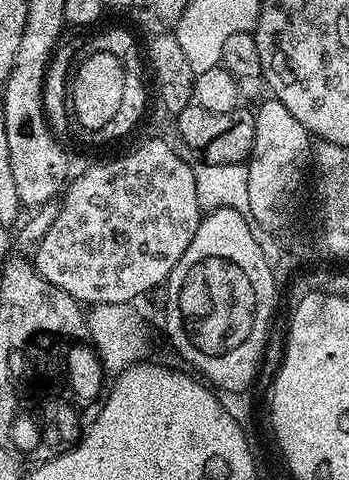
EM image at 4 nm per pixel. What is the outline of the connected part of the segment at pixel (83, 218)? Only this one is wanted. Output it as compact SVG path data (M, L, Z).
M150 139L140 144L136 149L122 155L112 161L106 161L94 165L82 172L67 184L60 199L60 204L50 230L43 239L35 246L32 264L37 272L48 282L56 287L61 287L75 301L91 307L102 303L122 303L123 305L135 302L134 299L148 292L150 289L167 282L173 267L177 265L178 259L182 257L194 237L194 232L200 226L202 210L198 203L197 181L194 179L192 165L185 162L164 140Z

